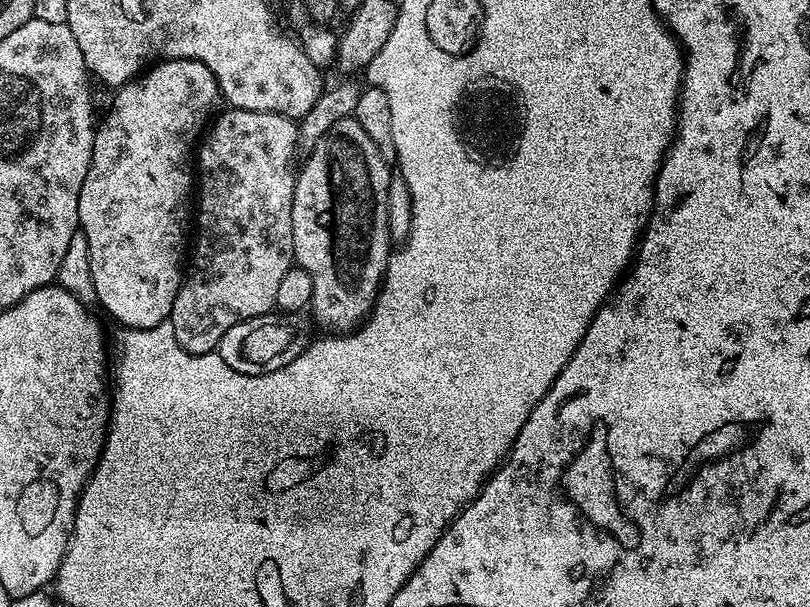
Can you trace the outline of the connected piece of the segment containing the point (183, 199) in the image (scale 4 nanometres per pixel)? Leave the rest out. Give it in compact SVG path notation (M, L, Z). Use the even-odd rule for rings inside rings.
M162 60L153 63L147 70L141 72L135 80L129 80L127 84L115 89L113 96L116 97L112 100L112 109L105 114L101 124L99 121L96 128L94 150L90 158L90 170L86 174L86 182L82 182L82 194L78 198L79 231L83 232L90 250L90 274L92 275L92 285L96 291L95 303L101 304L124 328L149 328L150 326L158 326L171 317L174 298L182 283L180 267L183 264L185 267L186 264L184 239L190 236L190 221L194 216L194 145L201 139L202 133L213 115L212 107L215 106L216 100L218 104L221 94L214 74L210 74L210 70L202 62L197 60Z

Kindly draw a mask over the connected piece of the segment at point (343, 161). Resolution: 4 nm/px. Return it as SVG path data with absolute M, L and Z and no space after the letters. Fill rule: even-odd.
M347 116L322 138L307 153L308 161L296 173L294 198L292 199L292 237L294 238L294 260L299 268L310 274L314 282L314 294L310 313L328 334L355 332L368 319L376 297L382 287L384 267L390 255L390 237L387 224L387 192L394 177L389 161L378 154L378 146L370 142L366 130Z

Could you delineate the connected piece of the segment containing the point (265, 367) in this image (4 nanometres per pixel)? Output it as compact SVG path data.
M273 310L258 318L246 318L238 326L230 326L220 339L219 354L222 362L238 374L270 374L298 358L310 343L308 328L299 324L291 312Z

